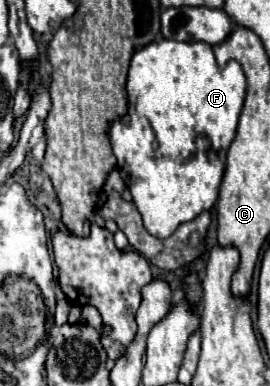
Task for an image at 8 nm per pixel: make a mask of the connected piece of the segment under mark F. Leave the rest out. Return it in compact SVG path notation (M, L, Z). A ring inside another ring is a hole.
M162 40L162 42L152 42L144 48L140 48L138 52L134 52L132 56L132 62L130 62L130 70L128 70L128 84L126 84L126 90L128 90L128 112L124 116L120 116L112 128L110 128L110 142L112 142L112 152L118 160L118 172L126 184L126 188L130 190L132 198L134 198L134 204L138 208L138 212L142 214L142 220L144 220L144 226L148 228L148 232L156 238L168 238L170 234L174 234L174 230L184 224L184 222L190 222L192 218L196 218L200 212L204 210L212 210L216 206L216 200L218 200L218 190L220 190L220 182L222 182L222 174L224 174L224 166L226 166L226 152L228 152L228 146L232 144L234 136L236 136L236 126L238 126L238 118L240 118L240 112L242 112L242 106L244 106L244 96L246 96L246 76L240 68L240 64L236 60L230 60L226 64L224 70L218 68L216 64L216 58L214 58L214 52L212 52L212 46L206 44L206 42L192 42L192 44L186 44L186 42L176 42L176 40Z

